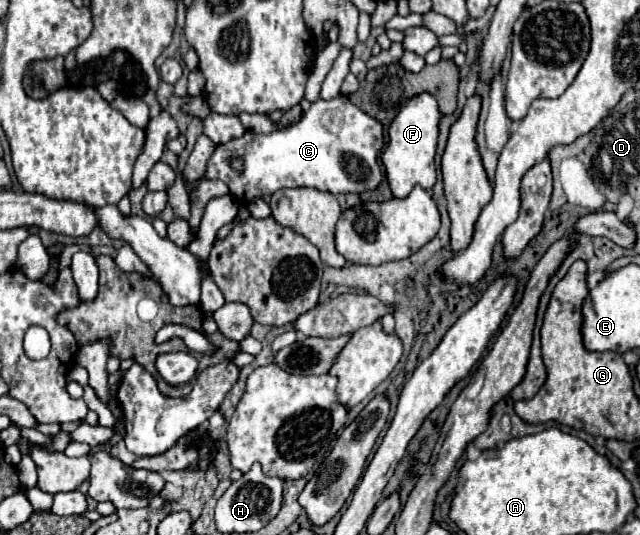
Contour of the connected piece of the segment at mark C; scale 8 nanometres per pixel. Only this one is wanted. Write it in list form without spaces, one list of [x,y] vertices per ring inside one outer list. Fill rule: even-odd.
[[[340,95],[330,101],[320,99],[312,103],[312,107],[302,113],[300,121],[286,131],[270,131],[262,135],[248,131],[240,139],[218,145],[208,161],[204,177],[222,179],[230,187],[232,197],[242,205],[290,187],[314,187],[332,195],[374,191],[382,183],[378,165],[382,147],[382,123],[352,105],[348,97]],[[236,157],[244,161],[242,171],[234,171],[232,165],[228,165],[228,161]]]

